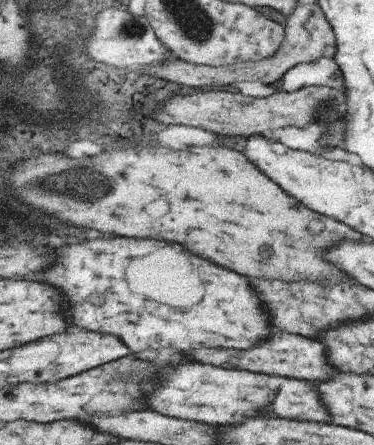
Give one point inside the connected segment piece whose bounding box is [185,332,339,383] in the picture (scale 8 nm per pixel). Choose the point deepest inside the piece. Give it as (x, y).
(286, 355)

